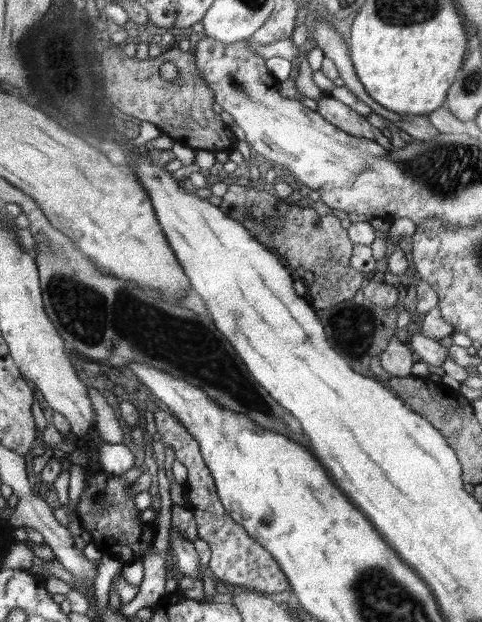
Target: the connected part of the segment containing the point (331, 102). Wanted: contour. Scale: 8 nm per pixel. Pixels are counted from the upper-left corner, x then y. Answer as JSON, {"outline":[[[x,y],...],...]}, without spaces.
{"outline":[[[325,95],[319,99],[318,105],[317,112],[341,131],[355,137],[367,138],[385,149],[393,148],[390,139],[383,135],[379,128],[371,125],[365,116],[356,113],[347,105],[341,104],[341,101]]]}

